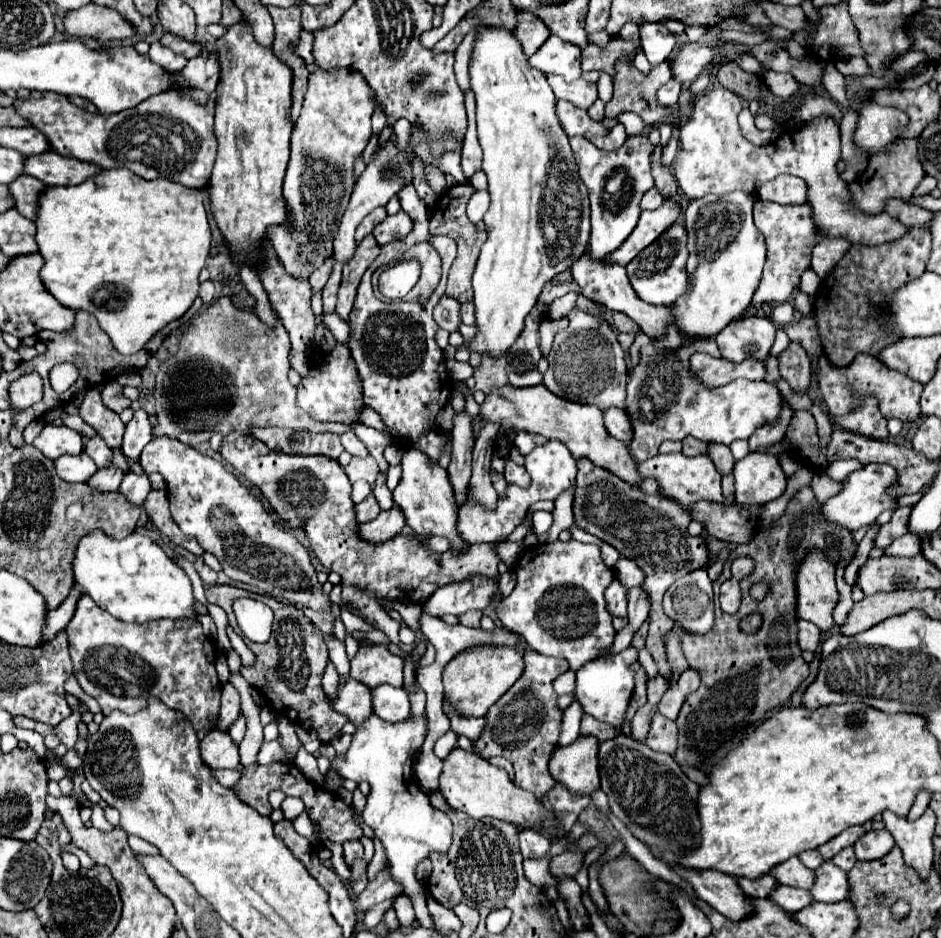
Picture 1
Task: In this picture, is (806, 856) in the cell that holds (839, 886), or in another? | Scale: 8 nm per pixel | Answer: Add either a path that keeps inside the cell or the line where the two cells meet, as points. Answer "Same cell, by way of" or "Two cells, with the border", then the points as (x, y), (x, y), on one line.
Two cells, with the border (814, 870), (817, 869), (817, 867), (822, 866), (822, 864), (826, 860)

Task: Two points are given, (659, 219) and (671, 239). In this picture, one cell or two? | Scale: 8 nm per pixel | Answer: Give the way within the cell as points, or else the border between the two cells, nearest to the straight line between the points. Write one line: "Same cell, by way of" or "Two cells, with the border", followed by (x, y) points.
Two cells, with the border (626, 266), (643, 249), (654, 243), (667, 229), (670, 229), (677, 222)

